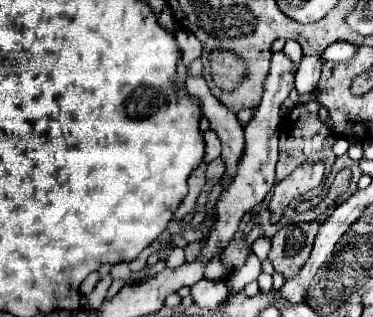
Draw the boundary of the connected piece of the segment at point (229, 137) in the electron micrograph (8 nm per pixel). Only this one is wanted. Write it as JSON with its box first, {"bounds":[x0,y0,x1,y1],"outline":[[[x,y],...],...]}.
{"bounds":[187,76,245,188],"outline":[[[191,76],[191,82],[187,82],[187,92],[191,96],[197,96],[201,100],[201,110],[203,110],[203,116],[209,118],[211,122],[211,128],[219,134],[221,138],[221,144],[223,144],[223,152],[221,152],[221,158],[225,162],[225,174],[223,174],[223,180],[221,180],[221,186],[227,188],[233,178],[235,178],[235,172],[237,172],[237,164],[241,160],[241,154],[245,150],[245,132],[243,132],[243,126],[239,124],[237,116],[227,110],[213,94],[211,90],[207,88],[205,80],[199,78],[199,76]]]}

